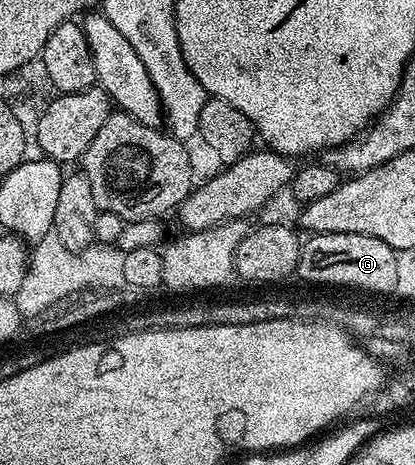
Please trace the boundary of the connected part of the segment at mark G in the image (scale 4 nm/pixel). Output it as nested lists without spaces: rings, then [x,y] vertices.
[[[317,233],[302,242],[297,273],[315,285],[344,285],[367,293],[390,294],[397,283],[397,261],[397,250],[373,235]]]

